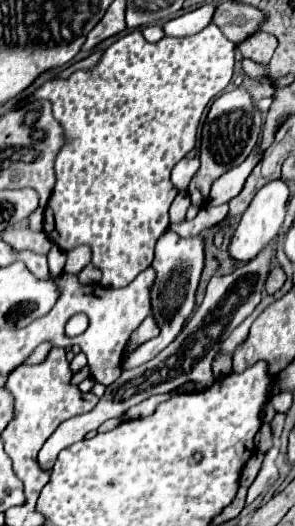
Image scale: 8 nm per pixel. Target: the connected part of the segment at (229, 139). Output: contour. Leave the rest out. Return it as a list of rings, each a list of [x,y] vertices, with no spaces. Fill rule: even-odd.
[[[237,88],[237,90],[225,92],[211,104],[207,120],[203,124],[203,136],[201,136],[201,156],[199,156],[201,168],[197,170],[197,174],[193,176],[193,180],[187,188],[193,206],[203,206],[209,198],[211,184],[221,174],[225,174],[233,166],[239,166],[249,156],[249,152],[261,140],[263,124],[265,124],[263,114],[261,114],[261,110],[257,108],[257,104],[253,102],[253,98],[247,90]]]

